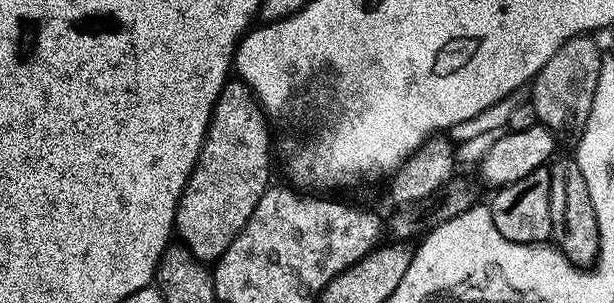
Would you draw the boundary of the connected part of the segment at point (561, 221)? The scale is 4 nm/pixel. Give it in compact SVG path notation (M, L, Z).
M555 158L548 167L548 213L552 213L553 246L570 260L574 266L591 266L598 253L598 226L596 213L592 209L592 196L588 194L588 184L584 182L584 173L580 173L577 158Z

